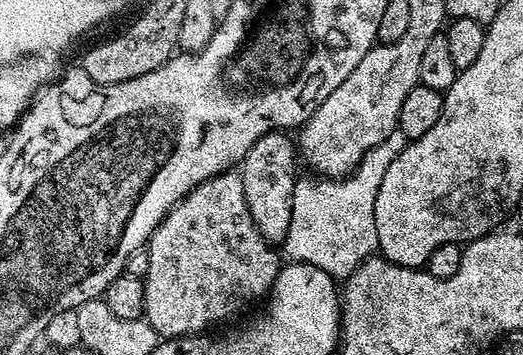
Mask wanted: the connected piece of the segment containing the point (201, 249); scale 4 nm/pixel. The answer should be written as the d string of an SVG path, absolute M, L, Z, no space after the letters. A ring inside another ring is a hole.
M233 171L214 175L189 192L161 221L161 225L153 232L145 249L149 253L149 269L147 274L142 276L143 288L145 289L145 309L143 313L147 324L161 337L197 335L211 329L207 327L213 326L214 323L219 323L222 319L227 319L230 315L237 314L246 303L251 303L259 297L260 299L264 298L270 292L281 266L281 257L278 250L267 239L261 237L260 231L254 224L252 214L249 213L249 207L245 204L244 186L241 185L239 175Z

